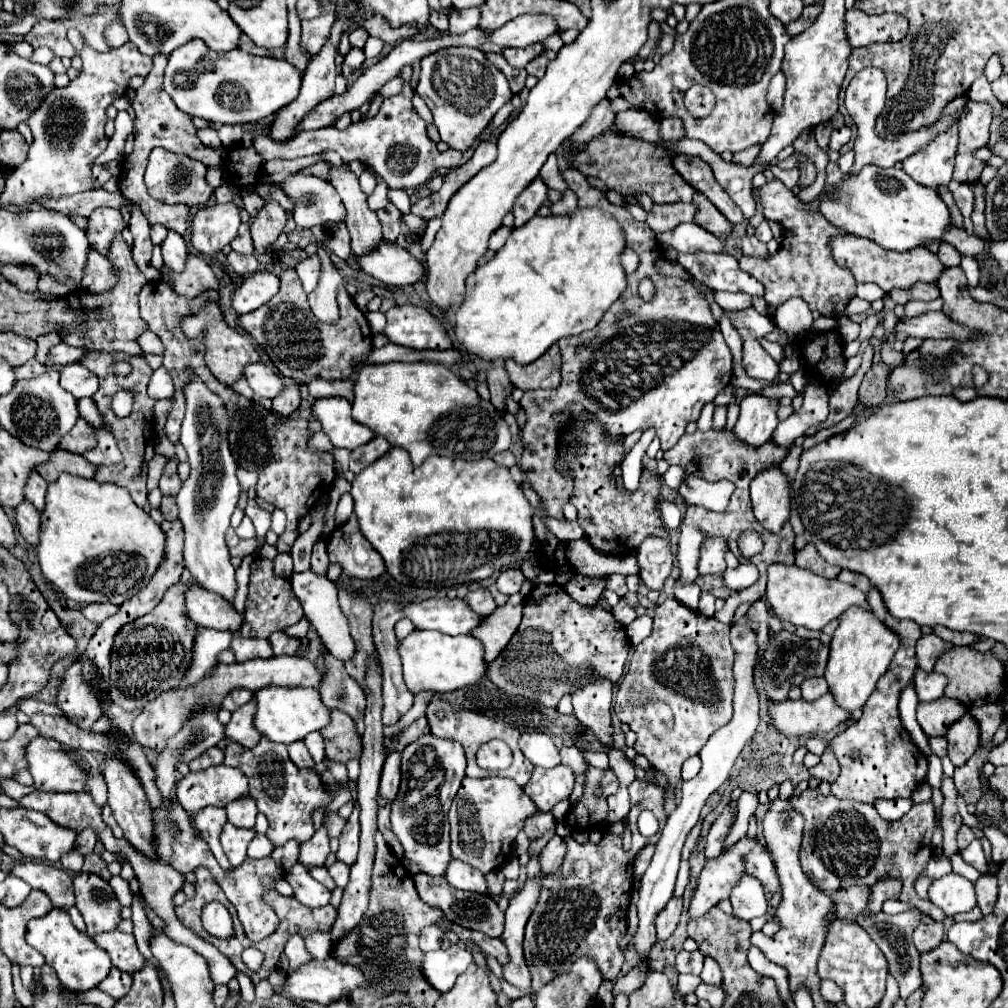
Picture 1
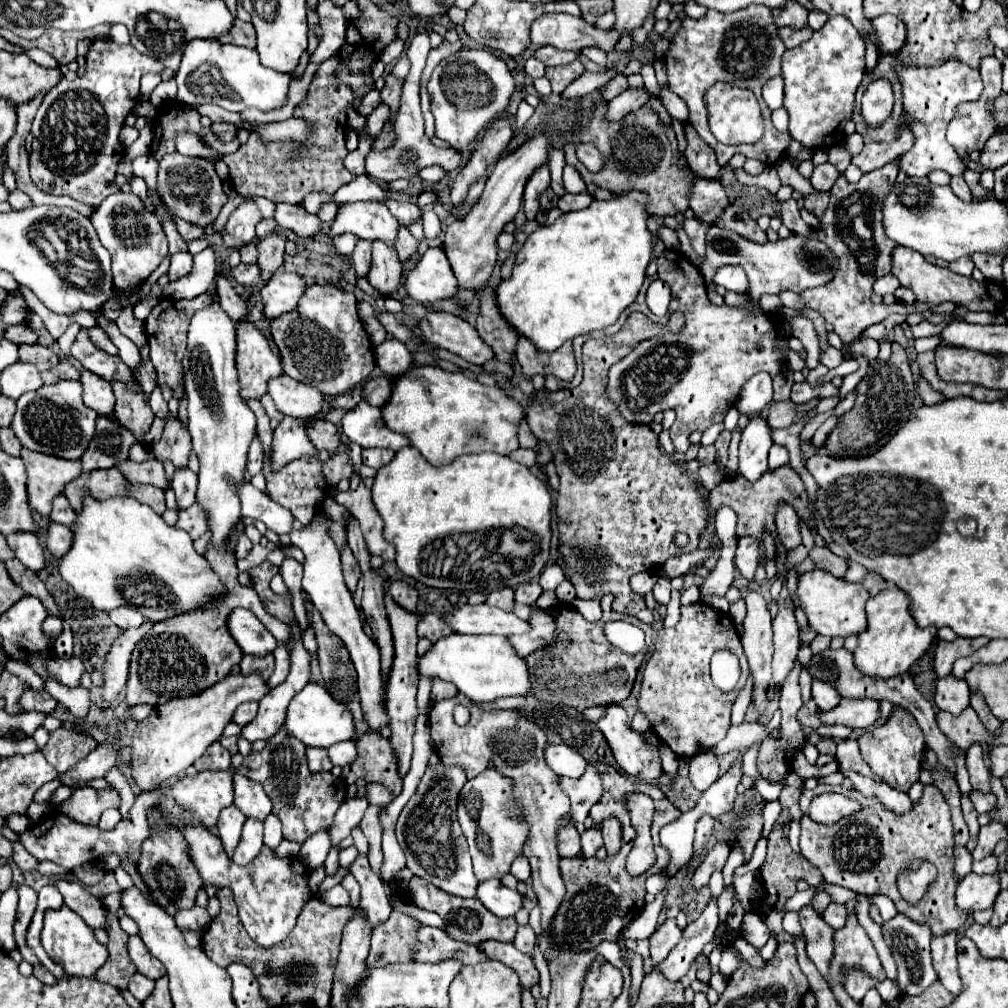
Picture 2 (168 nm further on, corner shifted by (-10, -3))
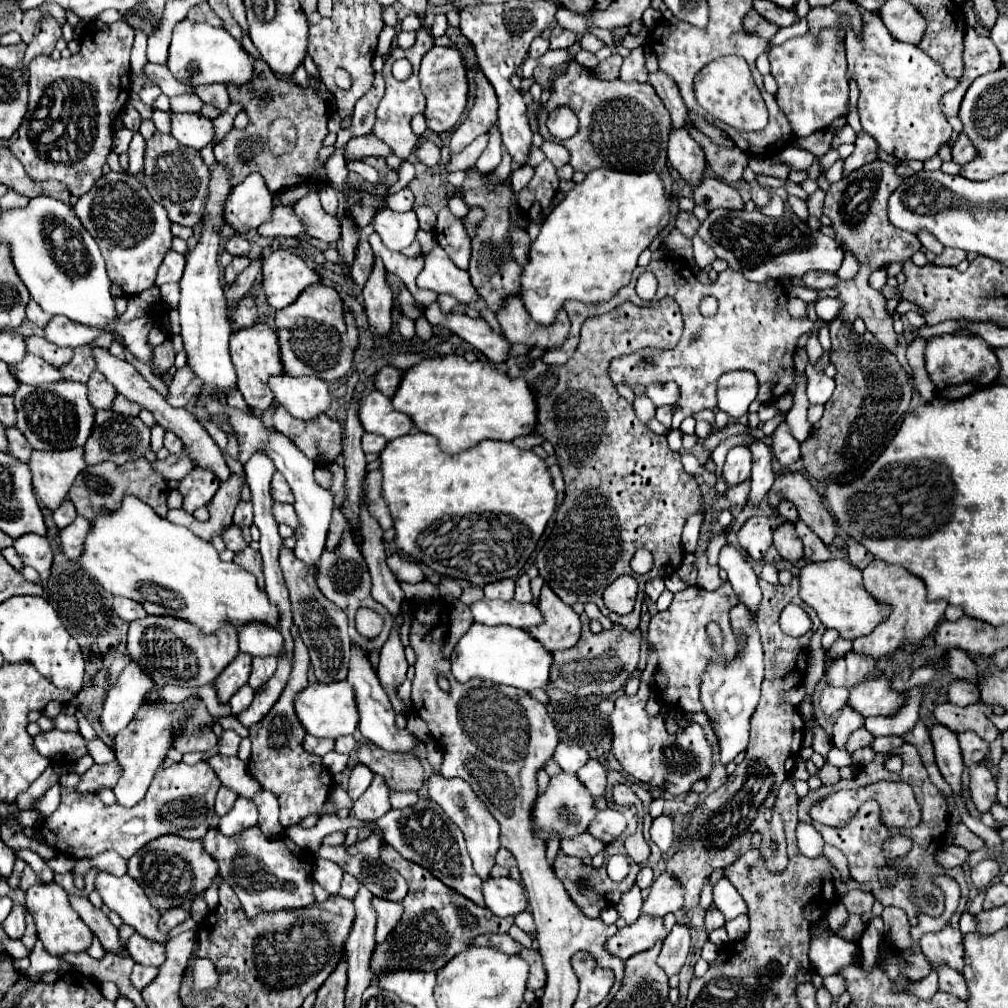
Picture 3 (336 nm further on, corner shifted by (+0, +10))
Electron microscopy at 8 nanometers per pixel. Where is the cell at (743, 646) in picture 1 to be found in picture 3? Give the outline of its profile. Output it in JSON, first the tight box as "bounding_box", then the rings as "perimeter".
{"bounding_box":[719,544,761,614],"perimeter":[[[725,544],[719,552],[719,568],[729,574],[729,582],[735,588],[739,602],[749,606],[749,610],[755,614],[761,602],[761,590],[757,584],[757,576],[743,552],[733,544]]]}

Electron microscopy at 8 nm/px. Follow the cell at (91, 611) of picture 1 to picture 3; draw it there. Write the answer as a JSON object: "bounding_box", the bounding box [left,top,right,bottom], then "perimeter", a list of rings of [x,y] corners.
{"bounding_box":[113,596,147,622],"perimeter":[[[117,596],[117,598],[113,600],[113,610],[115,610],[115,614],[119,614],[119,616],[121,616],[123,620],[127,620],[127,622],[141,620],[141,618],[147,616],[147,612],[143,610],[143,606],[141,606],[139,602],[127,600],[127,598],[121,598],[121,596]]]}

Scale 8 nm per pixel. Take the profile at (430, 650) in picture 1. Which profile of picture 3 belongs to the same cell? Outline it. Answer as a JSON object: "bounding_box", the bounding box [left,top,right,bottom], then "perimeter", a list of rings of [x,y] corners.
{"bounding_box":[451,624,553,692],"perimeter":[[[473,624],[467,634],[459,640],[451,656],[453,676],[459,682],[467,682],[471,678],[491,680],[495,684],[509,684],[531,692],[535,688],[545,688],[551,678],[549,670],[553,664],[553,654],[541,646],[537,638],[533,638],[527,630],[511,628],[511,626],[485,626]]]}

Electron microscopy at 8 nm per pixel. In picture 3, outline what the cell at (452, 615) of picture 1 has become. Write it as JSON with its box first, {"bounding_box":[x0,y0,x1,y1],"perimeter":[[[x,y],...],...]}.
{"bounding_box":[471,598,543,628],"perimeter":[[[483,598],[471,604],[471,612],[475,622],[485,626],[515,626],[515,628],[531,628],[543,622],[543,614],[535,604],[521,604],[515,600],[489,600]]]}

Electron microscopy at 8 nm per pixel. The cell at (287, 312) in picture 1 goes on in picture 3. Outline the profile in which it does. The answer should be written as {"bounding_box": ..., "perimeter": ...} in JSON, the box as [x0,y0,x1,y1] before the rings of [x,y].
{"bounding_box":[275,286,353,382],"perimeter":[[[309,286],[291,306],[277,310],[275,328],[279,334],[281,358],[289,376],[317,376],[325,382],[339,380],[353,364],[353,350],[347,342],[343,300],[335,288]]]}

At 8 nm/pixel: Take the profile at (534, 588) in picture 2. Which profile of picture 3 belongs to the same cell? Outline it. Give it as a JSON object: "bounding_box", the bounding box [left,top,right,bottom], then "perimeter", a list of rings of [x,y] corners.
{"bounding_box":[515,574,533,602],"perimeter":[[[527,574],[517,578],[517,588],[515,588],[515,600],[517,602],[533,602],[533,594],[529,588],[529,578]]]}

